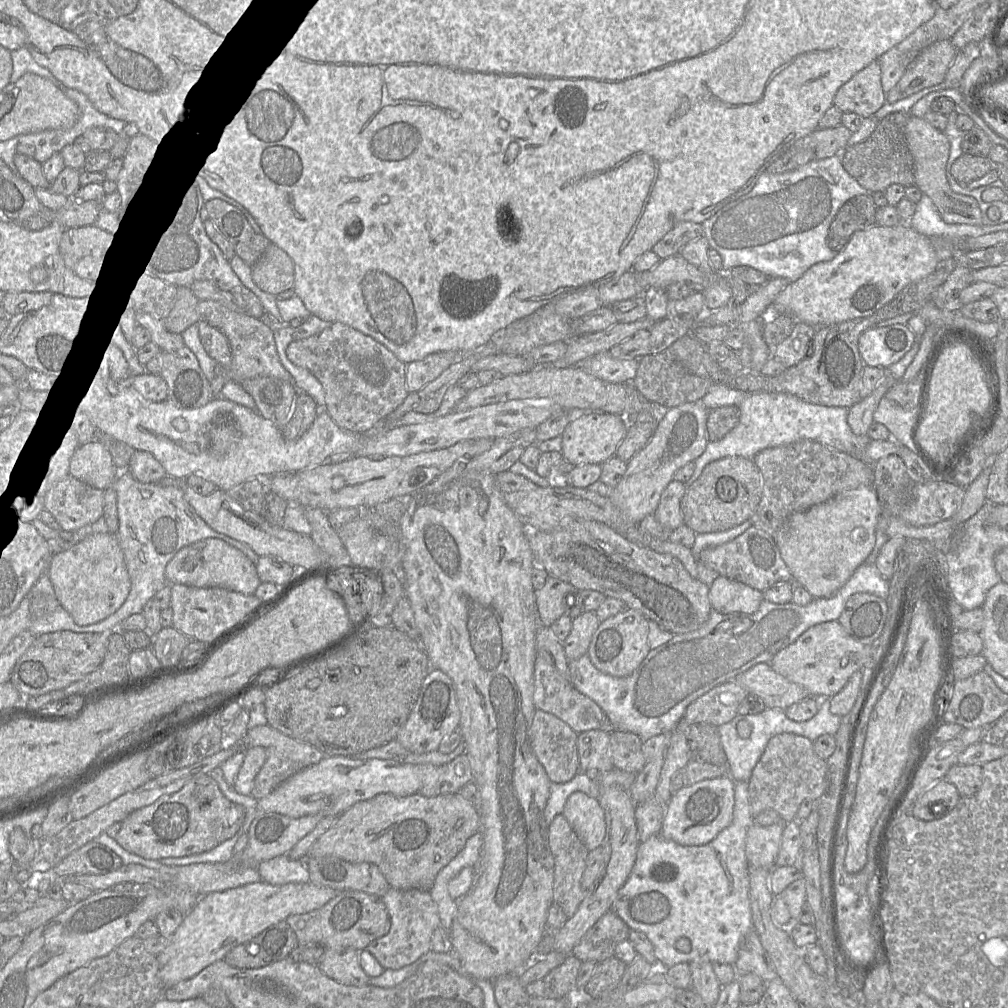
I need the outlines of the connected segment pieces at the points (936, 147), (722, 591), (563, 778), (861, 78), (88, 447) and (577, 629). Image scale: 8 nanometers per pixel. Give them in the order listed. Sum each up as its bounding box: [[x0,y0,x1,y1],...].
[[905,115,983,224],[709,576,764,615],[529,709,580,782],[833,60,885,118],[72,439,119,490],[563,612,600,661]]

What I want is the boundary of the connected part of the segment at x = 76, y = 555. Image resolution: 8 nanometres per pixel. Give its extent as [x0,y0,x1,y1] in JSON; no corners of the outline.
[48,532,131,626]

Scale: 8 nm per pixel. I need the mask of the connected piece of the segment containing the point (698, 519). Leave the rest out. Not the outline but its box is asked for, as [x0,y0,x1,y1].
[680,456,762,534]

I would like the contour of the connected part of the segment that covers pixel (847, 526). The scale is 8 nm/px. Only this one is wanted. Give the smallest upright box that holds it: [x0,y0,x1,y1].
[773,486,882,598]

